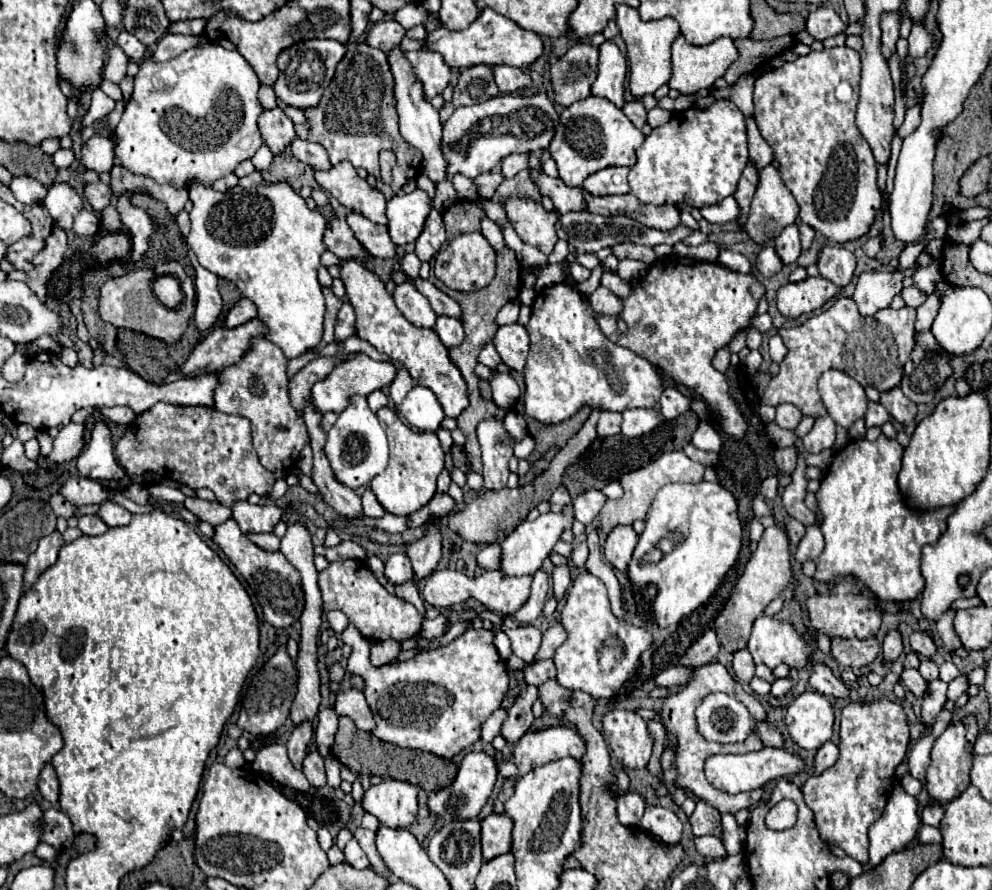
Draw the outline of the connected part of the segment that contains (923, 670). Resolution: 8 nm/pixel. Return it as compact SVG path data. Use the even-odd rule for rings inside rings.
M922 658L918 672L922 674L922 678L924 678L926 682L932 682L932 680L938 678L938 666L936 666L932 660L928 660L928 658Z

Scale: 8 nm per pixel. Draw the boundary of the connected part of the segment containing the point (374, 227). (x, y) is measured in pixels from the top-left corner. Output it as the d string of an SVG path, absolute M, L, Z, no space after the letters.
M352 212L348 216L348 226L354 232L356 240L362 248L374 258L392 258L396 254L396 244L392 244L388 236L388 228L384 224L370 222L364 214Z

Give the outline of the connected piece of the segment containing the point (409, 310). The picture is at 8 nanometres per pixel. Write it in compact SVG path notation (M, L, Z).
M406 278L402 284L396 284L394 288L394 302L398 310L416 326L422 328L434 328L436 314L430 306L430 302L418 292L414 282Z

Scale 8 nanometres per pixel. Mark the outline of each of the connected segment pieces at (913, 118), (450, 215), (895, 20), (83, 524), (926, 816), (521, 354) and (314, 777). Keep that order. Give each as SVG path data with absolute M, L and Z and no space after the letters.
M916 104L916 106L912 106L912 108L908 108L906 110L906 120L904 120L904 124L898 128L898 136L900 138L906 138L906 136L910 136L916 128L918 128L918 124L920 124L920 104Z
M458 200L442 216L448 240L452 240L458 234L480 230L480 218L484 218L484 212L470 200Z
M884 14L882 16L882 56L890 60L890 56L896 52L896 42L898 42L898 28L900 28L900 14Z
M98 514L80 516L78 528L82 530L82 534L88 534L88 536L100 536L100 534L104 534L108 530L108 526L102 522L102 518Z
M928 804L922 810L922 824L930 824L930 826L938 826L940 820L944 816L944 806L942 804Z
M510 324L510 326L500 326L492 344L496 346L498 354L502 356L502 362L516 372L524 370L526 356L528 356L528 344L530 336L524 326L520 324Z
M310 752L304 760L302 766L304 776L308 778L308 782L314 788L322 788L326 784L326 776L324 776L324 756L320 752Z

